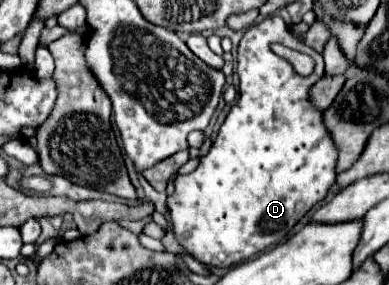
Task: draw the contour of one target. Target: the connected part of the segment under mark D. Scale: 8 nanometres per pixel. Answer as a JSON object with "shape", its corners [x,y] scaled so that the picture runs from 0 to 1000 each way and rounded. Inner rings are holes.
{"shape":[[[689,60],[632,102],[612,158],[612,270],[617,270],[617,347],[596,368],[586,411],[566,439],[555,495],[540,530],[514,551],[514,579],[488,614],[452,621],[452,670],[432,684],[437,782],[452,811],[458,853],[514,923],[545,937],[596,937],[638,916],[658,888],[715,860],[740,839],[740,811],[817,712],[838,691],[848,656],[864,642],[864,558],[869,516],[853,495],[848,460],[833,439],[833,389],[797,354],[797,305],[828,263],[828,193],[802,165],[766,144],[730,81],[725,60]],[[699,151],[725,151],[746,172],[792,186],[807,200],[807,256],[776,270],[756,235],[694,179]]]}

